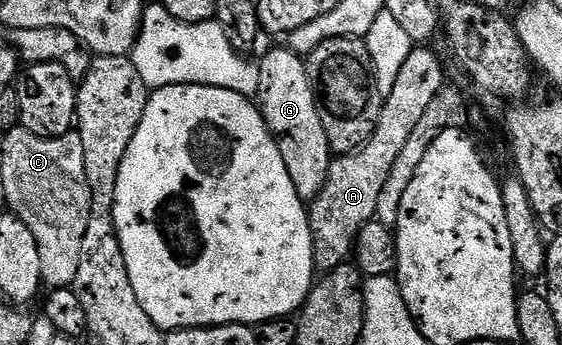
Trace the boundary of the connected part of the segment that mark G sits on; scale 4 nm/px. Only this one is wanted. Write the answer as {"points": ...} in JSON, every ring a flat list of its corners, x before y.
{"points":[[280,48,271,50,258,63,260,68,260,88,257,95,257,105,261,121,267,125,267,132,275,140,275,149,285,160,285,168,289,172,289,180,293,180,293,188,305,200,313,200,325,188,329,176,333,151,329,144,329,136,325,136,325,124,321,124,321,116,315,99,315,87,311,77,307,75,307,63,292,50]]}

